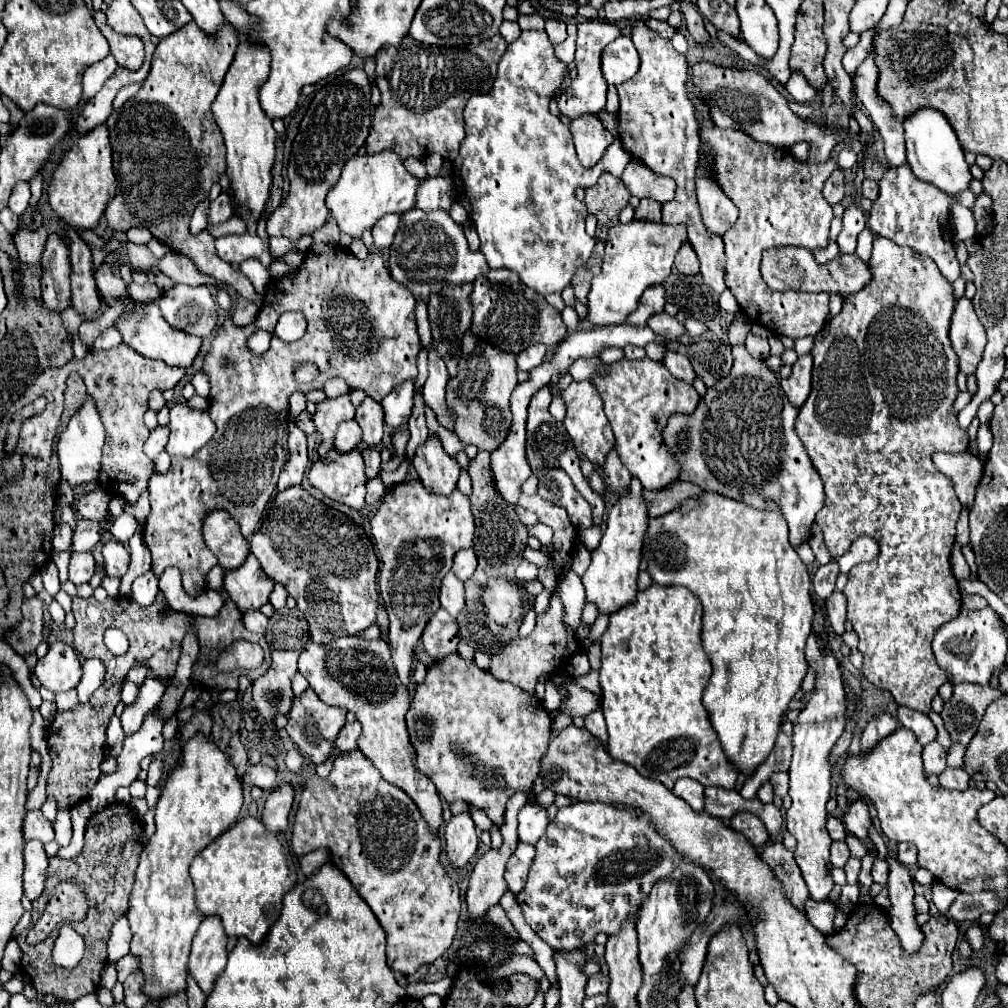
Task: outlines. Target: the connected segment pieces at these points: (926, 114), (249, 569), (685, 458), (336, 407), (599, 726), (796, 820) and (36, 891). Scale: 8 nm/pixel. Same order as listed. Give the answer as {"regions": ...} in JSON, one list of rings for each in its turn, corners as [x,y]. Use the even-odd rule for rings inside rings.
{"regions":[[[[929,108],[917,110],[917,114],[911,114],[903,122],[903,130],[905,130],[905,144],[907,144],[907,162],[919,180],[935,184],[939,190],[943,190],[949,196],[959,196],[961,192],[969,190],[969,184],[973,180],[969,172],[969,164],[965,162],[963,148],[953,128],[949,126],[947,118],[943,118],[941,112]]],[[[249,554],[247,562],[239,570],[225,572],[223,586],[241,612],[259,610],[269,602],[269,594],[273,590],[273,582],[263,574],[253,554]]],[[[735,346],[733,354],[735,354],[735,364],[733,364],[733,368],[731,368],[729,376],[727,376],[727,378],[723,378],[723,380],[719,380],[715,388],[709,388],[709,390],[707,390],[707,394],[701,398],[701,402],[699,402],[699,406],[697,406],[697,410],[695,410],[695,414],[691,414],[691,416],[679,416],[679,414],[677,414],[677,416],[671,416],[671,422],[667,424],[667,430],[665,430],[665,434],[663,434],[663,436],[665,436],[667,446],[671,446],[671,452],[673,452],[673,454],[681,460],[681,464],[683,464],[683,468],[685,468],[685,472],[683,472],[683,478],[681,478],[681,480],[693,482],[693,484],[703,486],[705,490],[717,492],[717,494],[721,494],[721,496],[727,496],[727,498],[733,498],[733,500],[745,502],[745,504],[749,504],[749,506],[753,506],[753,508],[757,508],[757,510],[767,508],[767,506],[769,506],[767,502],[775,502],[775,504],[779,506],[779,510],[781,510],[783,518],[785,518],[785,520],[787,520],[787,524],[789,524],[791,546],[793,546],[793,548],[797,548],[797,546],[801,546],[801,544],[805,544],[805,542],[809,540],[811,526],[813,526],[813,522],[815,522],[815,514],[823,508],[823,482],[821,482],[821,476],[817,474],[817,470],[815,470],[815,466],[813,466],[813,462],[811,462],[811,458],[809,458],[809,454],[807,454],[807,450],[805,450],[803,442],[801,442],[801,440],[799,440],[799,436],[795,434],[793,422],[795,422],[795,418],[797,418],[799,410],[795,410],[795,406],[791,406],[791,402],[787,402],[787,396],[783,394],[783,388],[781,388],[781,384],[779,384],[777,376],[775,376],[775,374],[773,374],[773,372],[765,366],[765,362],[763,362],[763,360],[755,360],[755,358],[747,352],[747,348],[745,348],[745,346]]],[[[339,396],[333,400],[323,400],[317,404],[317,412],[313,416],[313,422],[321,434],[321,446],[319,446],[319,454],[327,454],[333,446],[337,428],[341,422],[355,418],[355,408],[349,402],[349,396]]],[[[597,708],[593,710],[591,714],[585,716],[585,728],[595,736],[599,738],[603,744],[607,742],[607,728],[605,728],[605,718],[603,718],[603,712]]],[[[815,608],[815,620],[813,620],[813,632],[807,640],[805,654],[809,666],[817,668],[817,680],[815,680],[815,692],[807,706],[801,710],[795,726],[793,726],[793,762],[789,768],[789,796],[793,800],[791,808],[787,810],[787,830],[797,840],[795,860],[801,868],[803,880],[807,882],[809,896],[813,900],[825,900],[833,888],[831,880],[831,864],[829,864],[829,846],[831,838],[827,834],[825,822],[827,822],[827,810],[825,804],[829,800],[831,792],[831,772],[833,762],[829,760],[831,750],[835,748],[835,742],[845,732],[845,692],[843,692],[843,680],[841,670],[837,666],[837,660],[833,652],[827,650],[821,652],[817,646],[815,634],[821,634],[825,638],[825,620],[819,608]]],[[[29,840],[25,844],[25,874],[23,874],[23,892],[31,900],[39,898],[45,888],[47,876],[47,854],[39,840]]]]}

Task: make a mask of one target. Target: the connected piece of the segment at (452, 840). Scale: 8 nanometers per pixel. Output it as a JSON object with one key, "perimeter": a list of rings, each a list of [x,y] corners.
{"perimeter":[[[465,810],[455,814],[445,826],[445,850],[455,866],[463,866],[477,850],[479,836],[471,814]]]}

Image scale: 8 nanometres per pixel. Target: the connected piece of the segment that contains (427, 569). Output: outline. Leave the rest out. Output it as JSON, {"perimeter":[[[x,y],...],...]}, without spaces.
{"perimeter":[[[405,480],[387,490],[385,498],[379,504],[377,514],[371,518],[375,548],[377,548],[377,556],[381,562],[379,592],[381,592],[381,598],[387,606],[387,614],[389,614],[389,640],[387,642],[391,648],[397,678],[401,680],[403,686],[411,684],[411,672],[413,672],[417,644],[421,640],[421,634],[423,634],[429,618],[439,610],[441,580],[451,570],[455,552],[459,552],[461,548],[473,546],[475,520],[473,520],[473,512],[471,512],[471,502],[459,490],[455,490],[455,496],[443,498],[443,496],[427,492],[419,480]]]}

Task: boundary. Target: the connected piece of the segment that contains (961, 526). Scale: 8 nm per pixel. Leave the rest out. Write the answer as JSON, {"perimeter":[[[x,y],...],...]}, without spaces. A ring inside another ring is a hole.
{"perimeter":[[[963,506],[961,516],[959,516],[959,522],[957,522],[957,542],[959,542],[961,546],[969,544],[969,526],[967,526],[967,514],[969,514],[969,510]]]}

